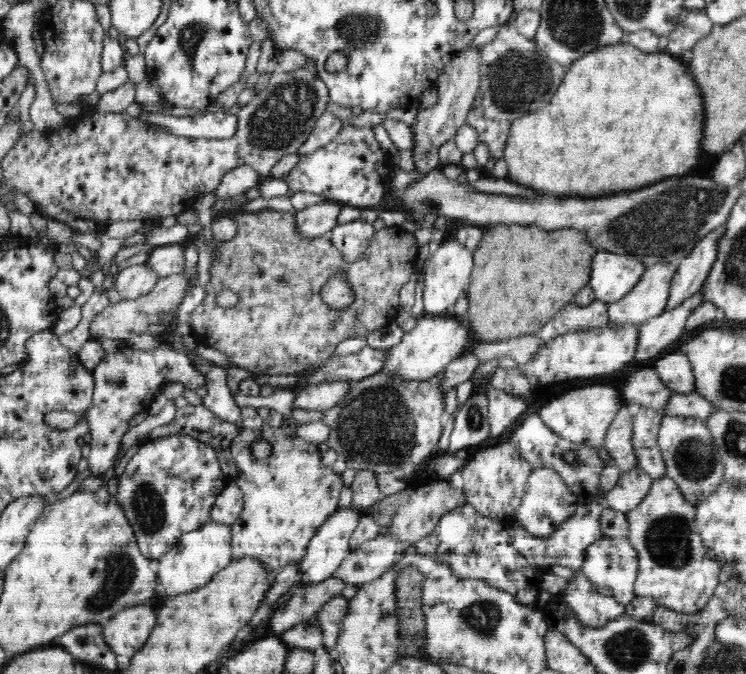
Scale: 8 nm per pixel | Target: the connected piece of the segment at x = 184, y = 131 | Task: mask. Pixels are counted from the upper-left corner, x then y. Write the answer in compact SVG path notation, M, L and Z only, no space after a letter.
M235 110L181 117L144 112L138 114L138 119L174 135L212 139L230 138L236 132L238 122Z

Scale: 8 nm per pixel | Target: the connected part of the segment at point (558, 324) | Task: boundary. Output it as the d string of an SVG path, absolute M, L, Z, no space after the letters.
M593 300L588 306L578 306L574 302L564 305L550 322L536 332L543 342L572 331L590 330L607 326L607 303Z

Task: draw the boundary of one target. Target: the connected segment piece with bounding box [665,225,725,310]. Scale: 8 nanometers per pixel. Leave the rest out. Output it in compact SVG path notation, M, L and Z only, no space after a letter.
M725 225L709 232L696 246L693 248L692 252L688 254L686 258L679 260L677 263L677 269L675 276L671 282L671 290L668 293L667 306L665 310L672 310L682 304L685 300L688 300L690 296L693 296L698 292L703 280L708 276L708 271L711 269L713 262L717 257L716 245L719 243L719 236L723 233Z

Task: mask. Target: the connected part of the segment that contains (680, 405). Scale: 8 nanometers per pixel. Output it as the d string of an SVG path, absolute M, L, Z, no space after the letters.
M695 391L689 394L674 392L669 402L662 408L664 417L690 417L704 421L717 409L704 396Z

